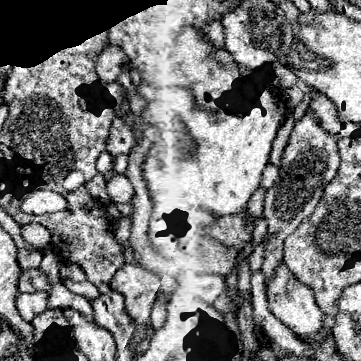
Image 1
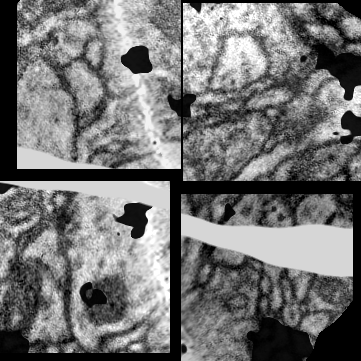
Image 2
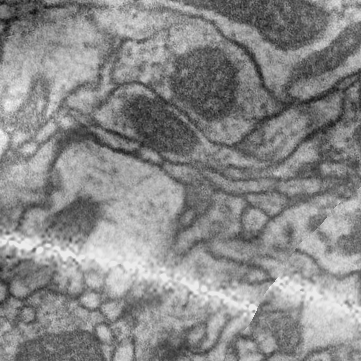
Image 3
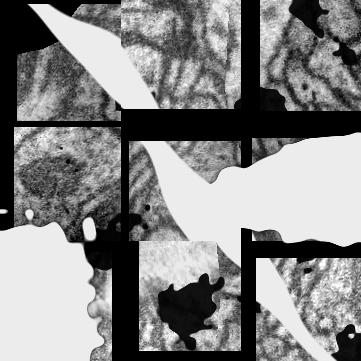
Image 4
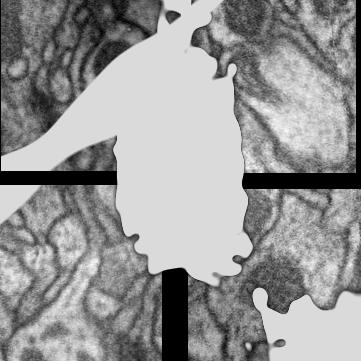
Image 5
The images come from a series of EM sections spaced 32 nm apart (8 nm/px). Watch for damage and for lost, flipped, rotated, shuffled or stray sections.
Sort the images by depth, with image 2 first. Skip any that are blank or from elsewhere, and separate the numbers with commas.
2, 4, 5, 1, 3

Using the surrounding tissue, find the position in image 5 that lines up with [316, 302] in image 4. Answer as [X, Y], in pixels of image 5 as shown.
[53, 11]

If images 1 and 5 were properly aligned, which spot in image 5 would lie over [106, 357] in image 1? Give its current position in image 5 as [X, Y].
[17, 295]

